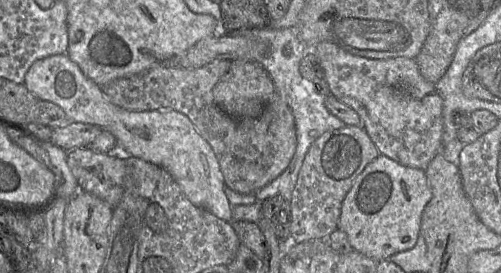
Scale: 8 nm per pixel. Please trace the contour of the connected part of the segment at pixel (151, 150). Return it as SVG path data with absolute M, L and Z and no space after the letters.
M68 54L51 55L35 61L25 75L24 84L38 99L61 107L74 122L96 125L111 132L117 139L117 145L108 155L127 154L162 167L170 173L191 203L221 220L232 221L233 207L224 192L226 184L217 157L209 143L184 114L175 110L129 111L111 103L103 94L101 86L85 76Z

